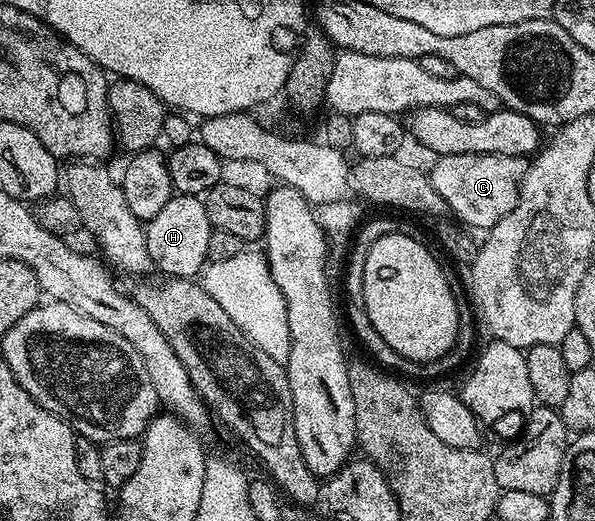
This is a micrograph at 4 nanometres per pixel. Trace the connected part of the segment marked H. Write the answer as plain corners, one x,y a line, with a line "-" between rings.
173,194
170,202
154,214
154,218
146,224
146,246
150,250
150,258
157,269
164,271
168,278
196,278
201,275
202,269
209,263
207,246
213,230
210,218
206,218
206,206
199,196
182,196

